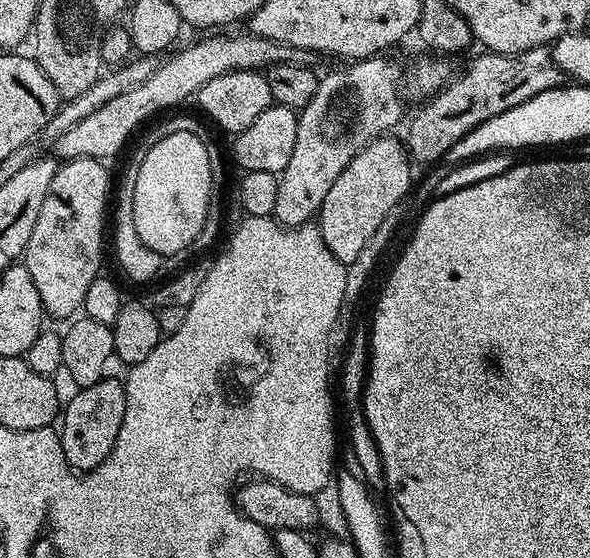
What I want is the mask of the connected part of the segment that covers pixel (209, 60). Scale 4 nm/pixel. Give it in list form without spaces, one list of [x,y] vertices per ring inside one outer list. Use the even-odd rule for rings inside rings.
[[[222,34],[207,35],[210,36],[207,40],[198,40],[183,52],[176,53],[171,60],[159,63],[152,78],[140,82],[140,86],[120,94],[118,98],[112,98],[110,102],[100,106],[94,114],[88,114],[88,118],[76,122],[76,126],[60,134],[56,140],[59,152],[57,155],[63,161],[75,160],[81,156],[95,158],[114,156],[122,147],[123,149],[127,147],[128,141],[139,131],[138,124],[145,125],[147,123],[145,120],[149,116],[154,116],[165,108],[174,108],[177,104],[182,104],[189,96],[190,99],[197,97],[201,88],[212,82],[212,78],[218,78],[220,74],[229,72],[253,73],[255,70],[265,70],[271,64],[293,61],[296,56],[295,49],[272,42],[268,38],[260,38],[253,34],[218,35]],[[126,139],[128,139],[127,144]]]

